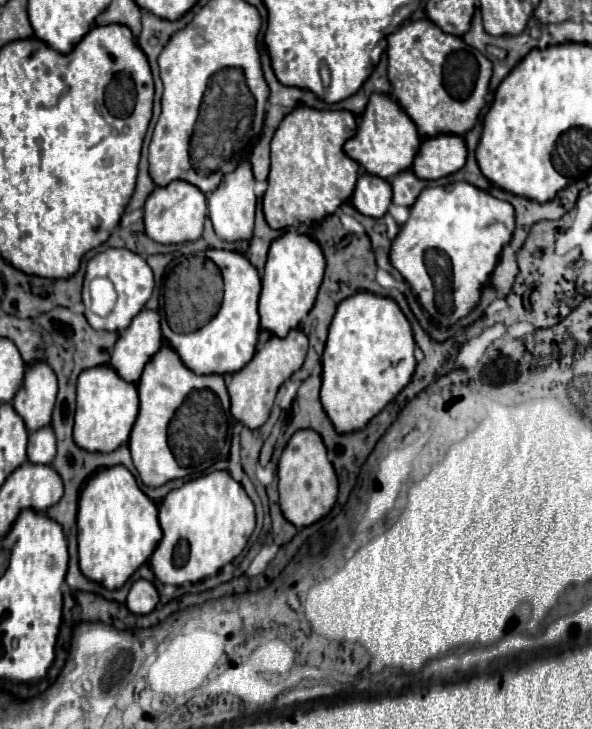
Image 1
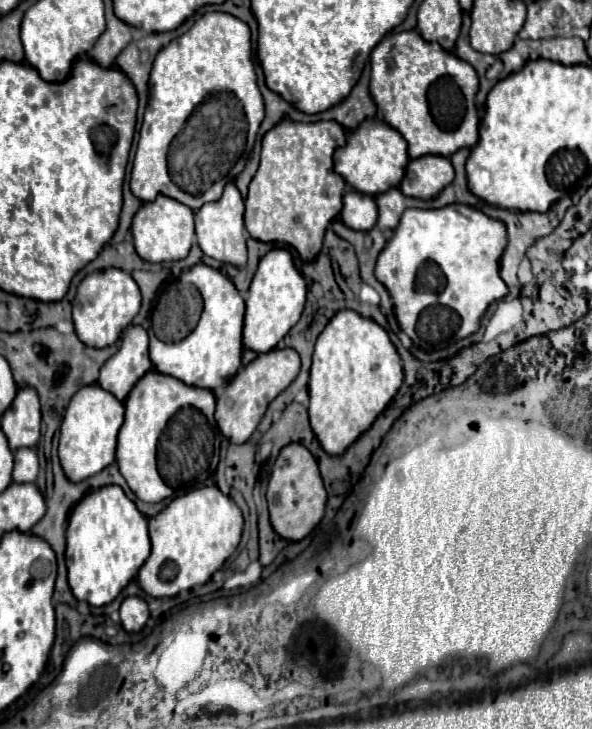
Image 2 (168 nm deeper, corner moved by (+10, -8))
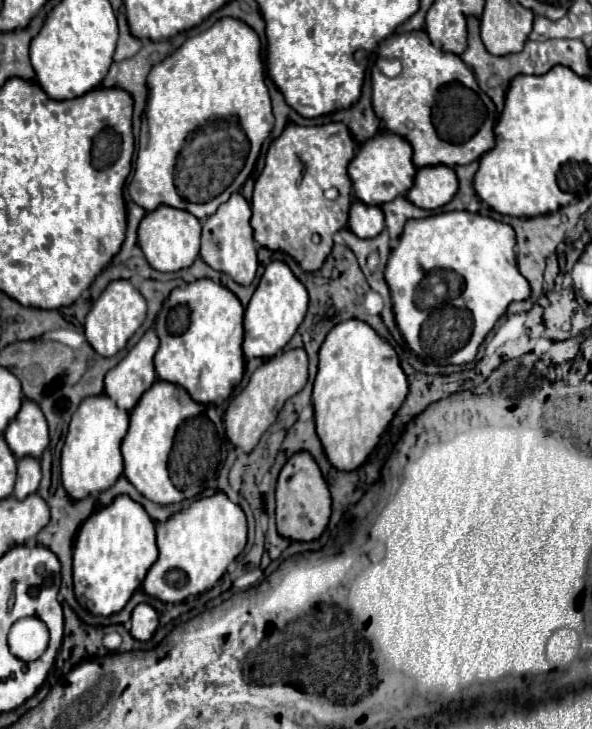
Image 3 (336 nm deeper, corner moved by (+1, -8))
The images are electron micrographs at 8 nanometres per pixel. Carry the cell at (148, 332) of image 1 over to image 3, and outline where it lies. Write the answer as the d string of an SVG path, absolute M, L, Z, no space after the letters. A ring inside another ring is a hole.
M148 330L140 338L140 342L126 354L126 358L106 374L104 394L110 396L118 404L118 408L130 412L136 406L136 402L140 400L140 396L156 382L156 372L154 372L154 364L152 364L156 350L158 350L158 336L154 334L154 330Z

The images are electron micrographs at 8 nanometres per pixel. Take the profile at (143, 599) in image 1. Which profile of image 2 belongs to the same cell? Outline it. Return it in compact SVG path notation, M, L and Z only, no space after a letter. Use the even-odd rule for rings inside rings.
M129 596L123 600L119 614L121 614L121 626L127 632L139 632L149 618L149 608L147 608L147 602L143 598Z

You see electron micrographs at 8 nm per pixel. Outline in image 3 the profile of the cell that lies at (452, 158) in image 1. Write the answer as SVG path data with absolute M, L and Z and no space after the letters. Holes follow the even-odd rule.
M430 166L420 168L414 178L414 188L406 194L406 198L424 210L436 210L448 204L458 190L458 178L452 168L446 166Z

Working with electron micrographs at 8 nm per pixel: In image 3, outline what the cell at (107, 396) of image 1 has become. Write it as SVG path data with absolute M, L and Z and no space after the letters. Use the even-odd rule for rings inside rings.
M106 394L90 396L78 406L78 410L74 412L74 416L70 420L68 434L66 434L64 448L62 448L62 456L60 456L60 478L62 478L62 486L64 486L66 494L70 496L70 500L82 500L90 494L104 492L122 476L120 442L122 442L126 430L128 430L128 412L122 412L114 404L114 400L110 400L110 396L106 396Z

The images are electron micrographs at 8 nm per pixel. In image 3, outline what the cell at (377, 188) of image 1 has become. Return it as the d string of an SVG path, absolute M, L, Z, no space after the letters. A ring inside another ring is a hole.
M354 202L350 208L348 228L358 238L374 238L384 230L384 216L378 206L368 206L362 202Z

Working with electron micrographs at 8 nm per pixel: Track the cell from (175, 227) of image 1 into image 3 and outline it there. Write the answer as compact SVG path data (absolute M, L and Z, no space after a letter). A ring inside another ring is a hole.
M156 208L148 212L138 226L138 246L142 248L148 264L160 272L178 272L188 268L200 250L200 222L190 212L182 212L176 208Z

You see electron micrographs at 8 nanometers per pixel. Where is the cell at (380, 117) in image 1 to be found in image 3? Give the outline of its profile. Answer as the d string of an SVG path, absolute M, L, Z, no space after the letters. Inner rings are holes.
M380 132L360 146L356 158L350 162L348 172L352 178L354 196L360 202L368 206L386 204L398 196L406 196L406 192L412 188L416 174L416 166L412 164L412 148L406 140L402 140L402 136L392 132Z

